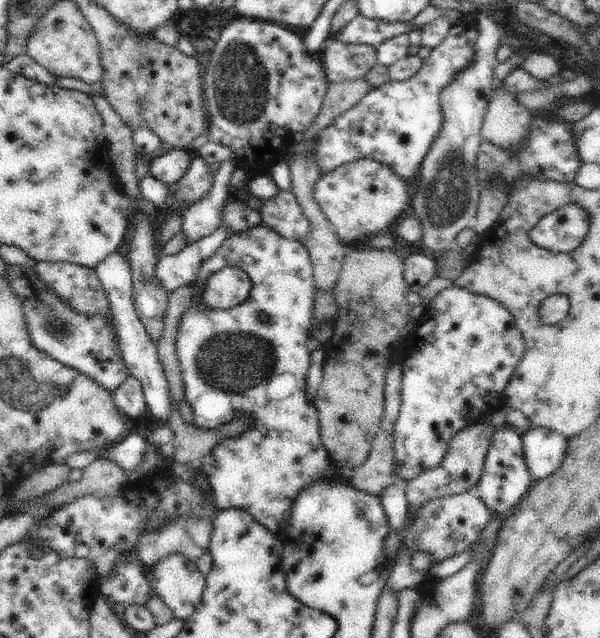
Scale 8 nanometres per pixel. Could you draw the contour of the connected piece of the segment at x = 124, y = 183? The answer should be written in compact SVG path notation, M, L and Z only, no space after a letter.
M94 93L90 98L103 118L104 134L107 138L109 157L114 166L114 173L118 185L132 198L141 196L139 178L136 176L137 157L134 146L133 130L118 116L113 106L108 102L105 95Z

